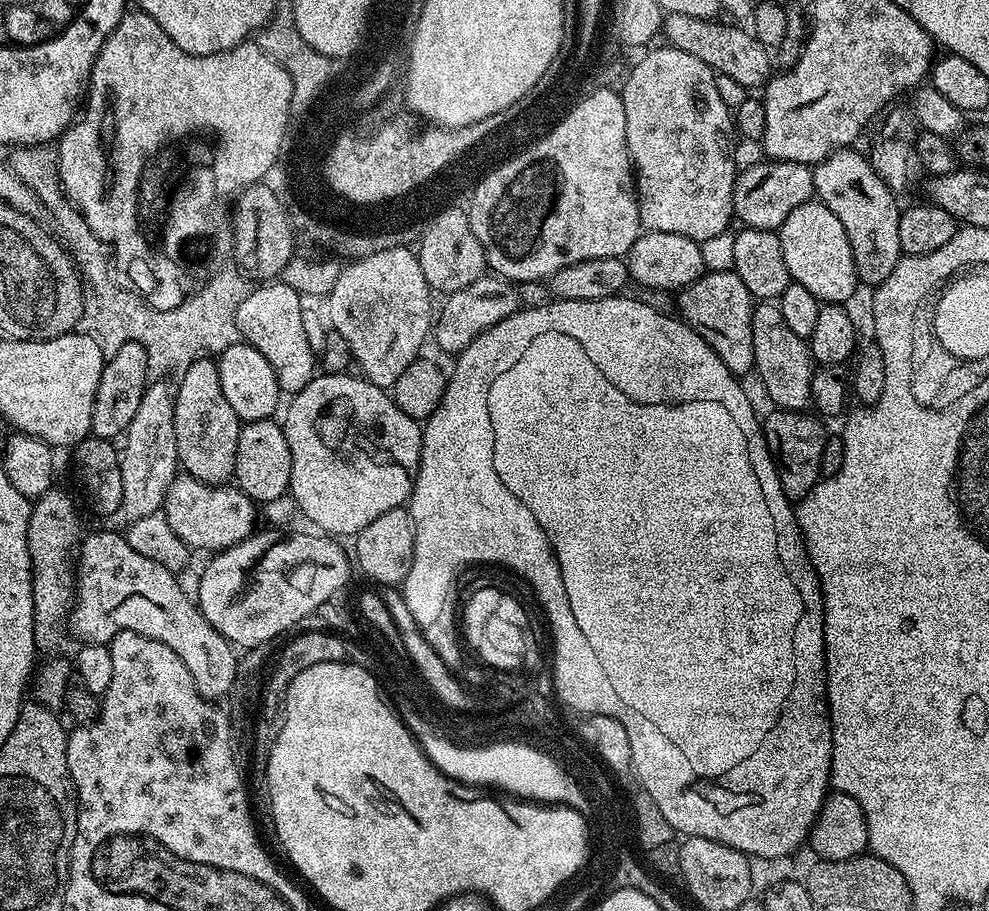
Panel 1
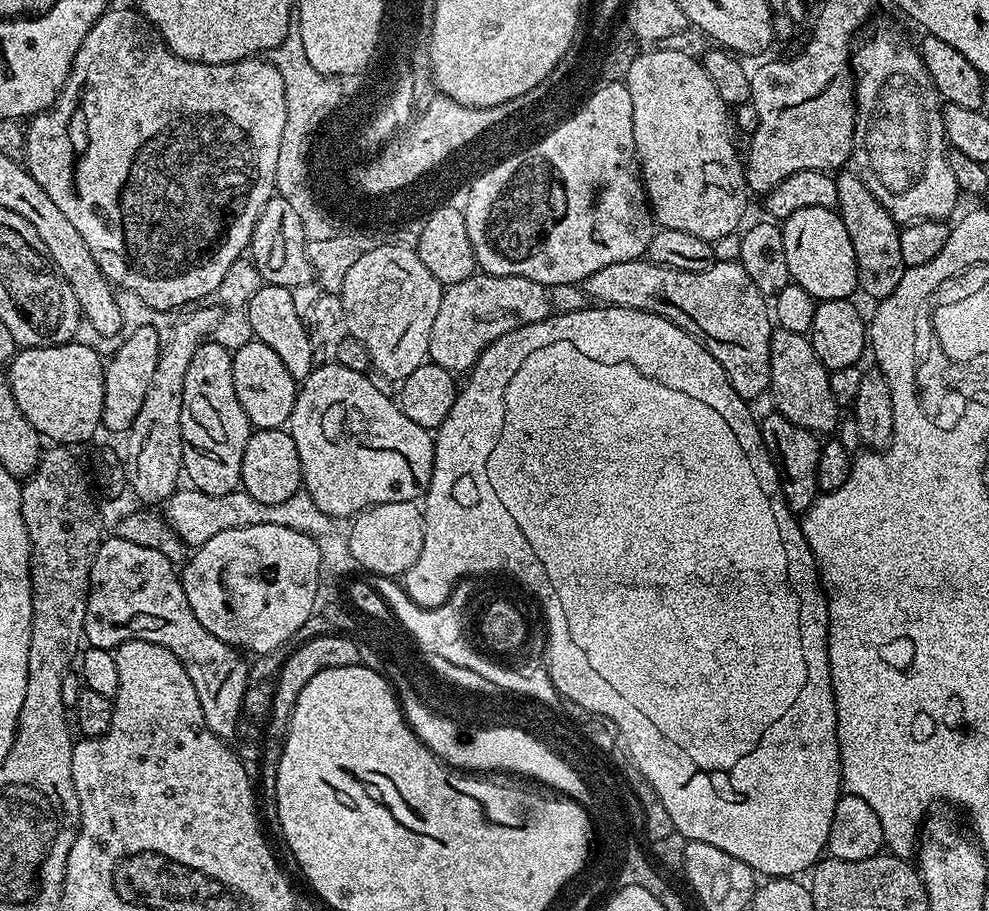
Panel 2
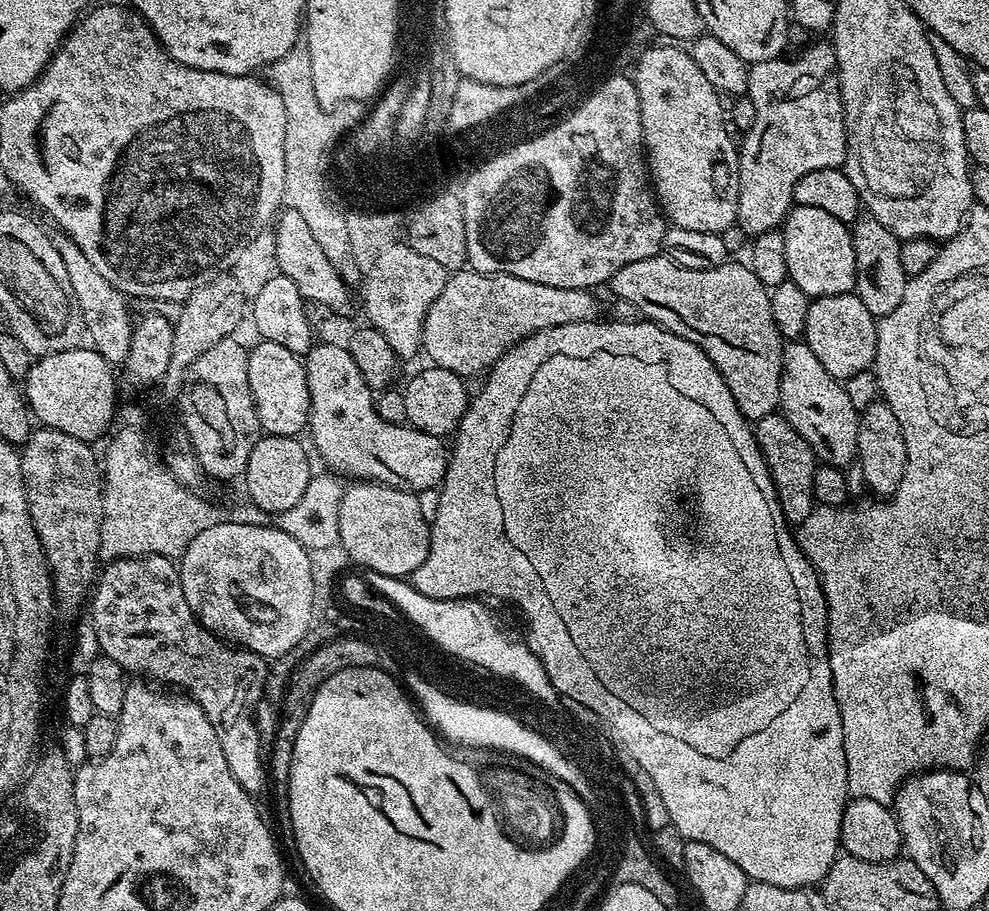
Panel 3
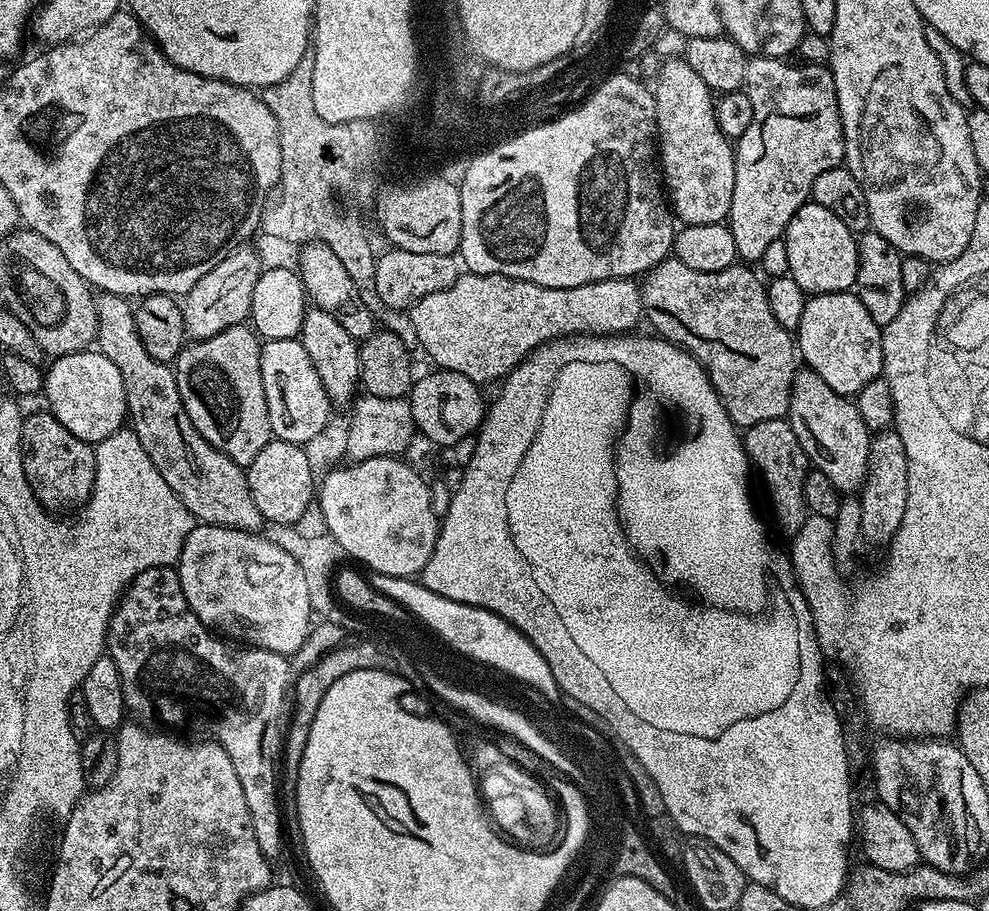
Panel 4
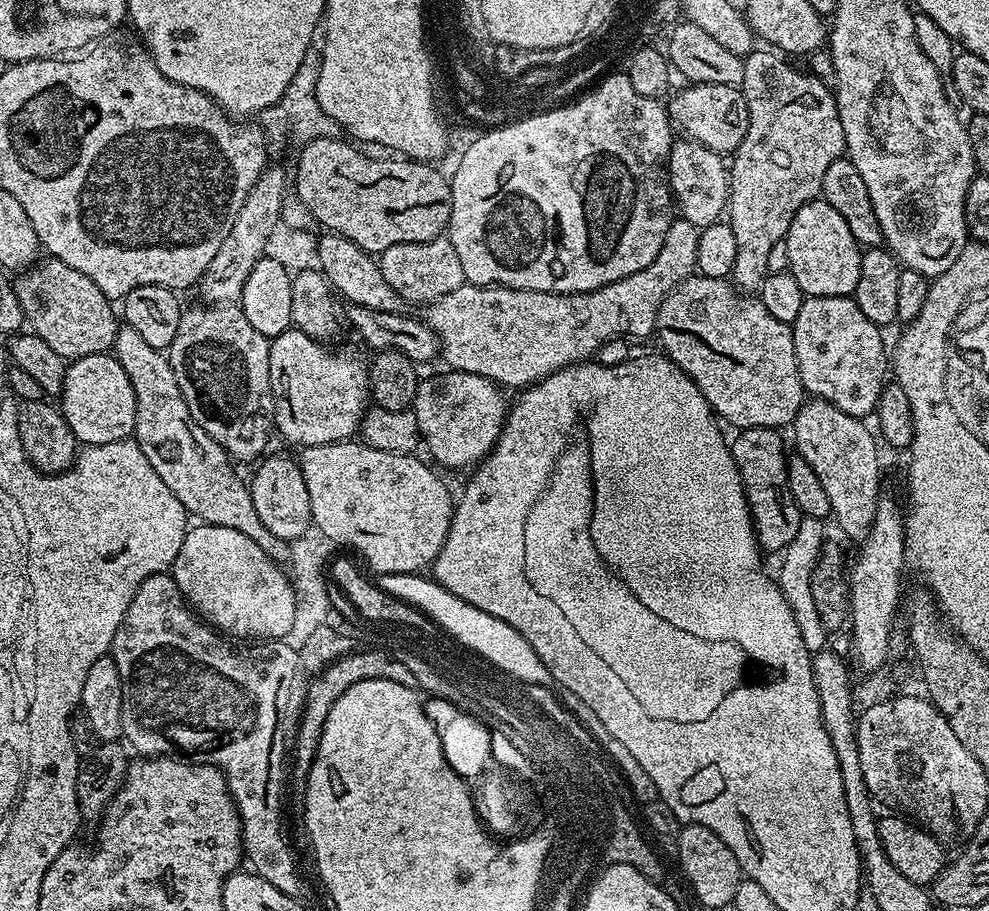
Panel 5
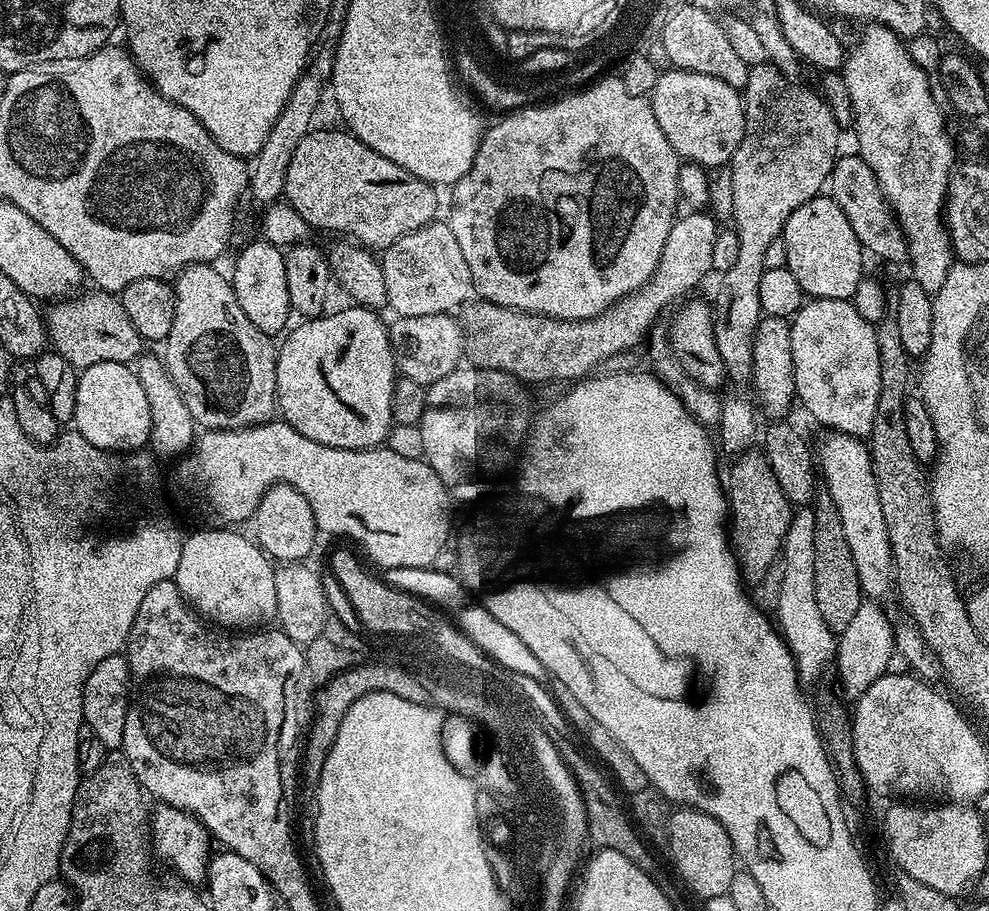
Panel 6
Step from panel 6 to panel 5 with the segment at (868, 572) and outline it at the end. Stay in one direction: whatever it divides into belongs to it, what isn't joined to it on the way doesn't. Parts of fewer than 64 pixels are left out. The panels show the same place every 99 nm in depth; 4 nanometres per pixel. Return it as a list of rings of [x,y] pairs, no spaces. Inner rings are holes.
[[[815,398],[805,399],[794,421],[794,429],[796,428],[795,451],[810,464],[811,469],[818,476],[818,482],[822,484],[830,500],[831,515],[834,520],[840,523],[841,530],[850,539],[856,540],[855,542],[863,542],[866,538],[866,534],[874,522],[874,510],[882,495],[882,489],[880,489],[880,452],[876,449],[878,440],[873,429],[871,427],[868,429],[864,424],[867,423],[861,417],[846,414],[842,410],[838,410],[838,406]]]

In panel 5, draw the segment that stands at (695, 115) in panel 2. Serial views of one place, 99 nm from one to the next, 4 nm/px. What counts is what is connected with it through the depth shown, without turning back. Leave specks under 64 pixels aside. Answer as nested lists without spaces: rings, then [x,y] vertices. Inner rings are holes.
[[[687,138],[677,139],[668,155],[668,185],[672,188],[674,204],[679,215],[690,221],[696,229],[715,224],[725,215],[730,199],[730,168],[721,153]]]

